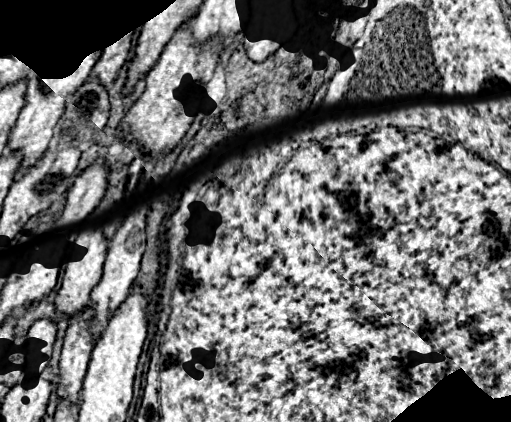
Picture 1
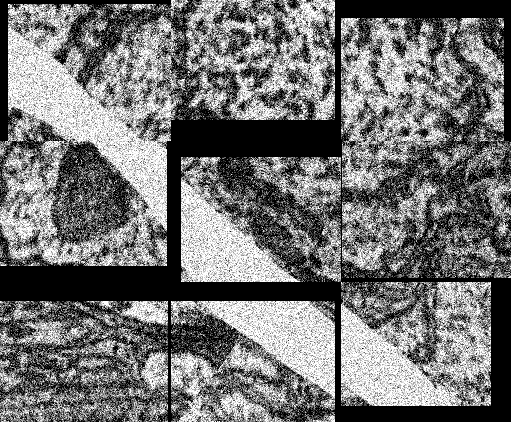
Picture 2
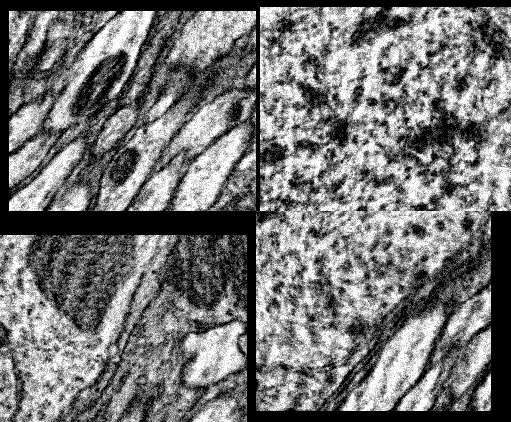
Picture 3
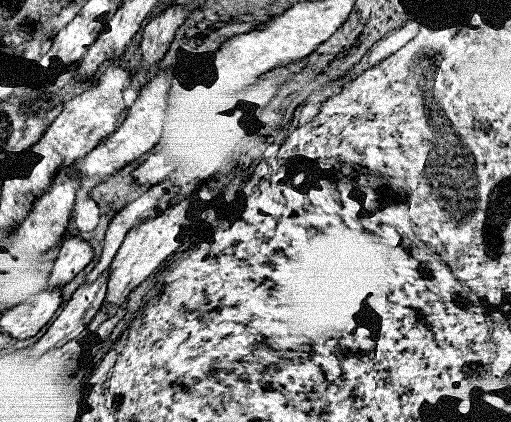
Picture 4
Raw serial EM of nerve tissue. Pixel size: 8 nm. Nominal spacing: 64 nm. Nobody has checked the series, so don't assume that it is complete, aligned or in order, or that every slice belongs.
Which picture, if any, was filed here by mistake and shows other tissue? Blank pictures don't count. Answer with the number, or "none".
2

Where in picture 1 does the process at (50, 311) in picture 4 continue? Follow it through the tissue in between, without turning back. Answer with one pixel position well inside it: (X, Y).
(21, 412)

